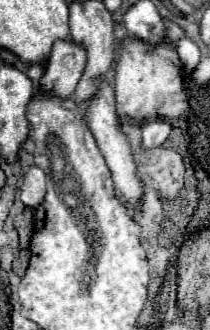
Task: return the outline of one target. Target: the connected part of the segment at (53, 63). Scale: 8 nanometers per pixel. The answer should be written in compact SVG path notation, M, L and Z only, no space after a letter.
M58 40L50 50L40 88L68 98L74 94L74 88L82 78L82 68L86 68L86 52L82 52L82 44Z

